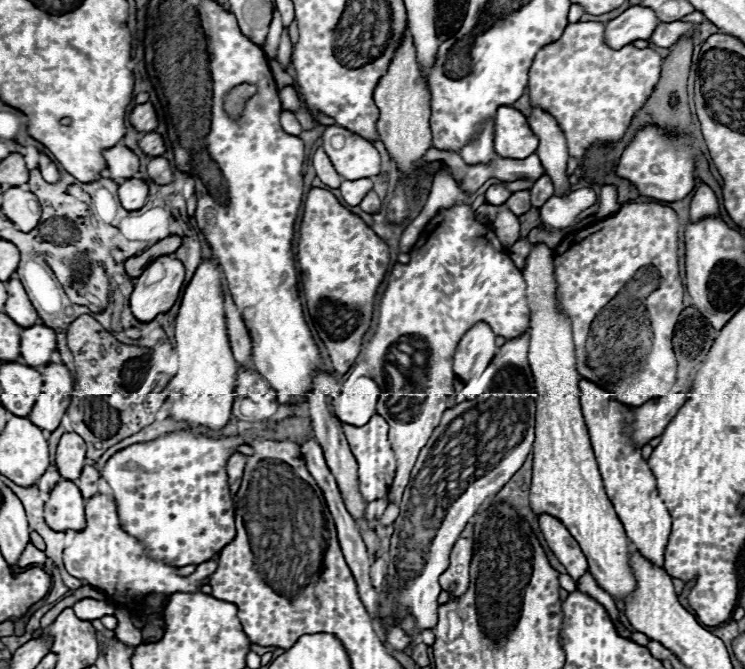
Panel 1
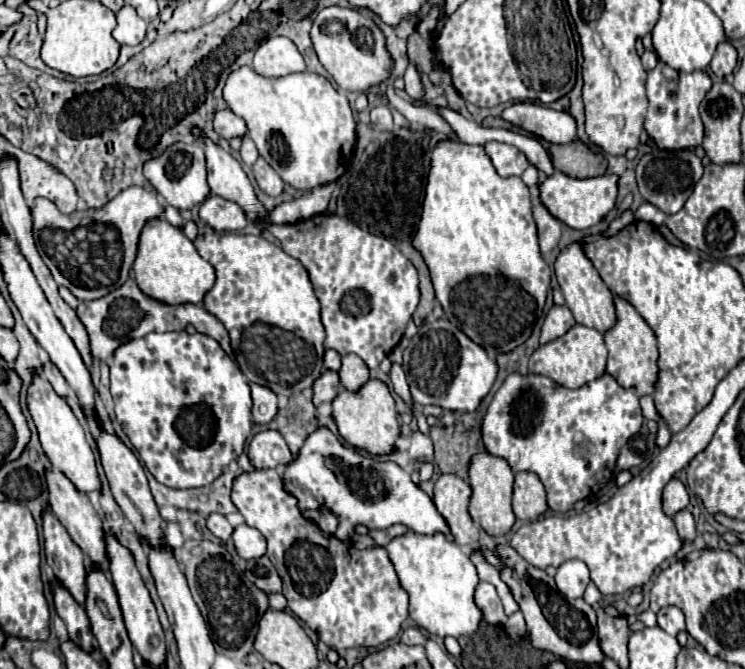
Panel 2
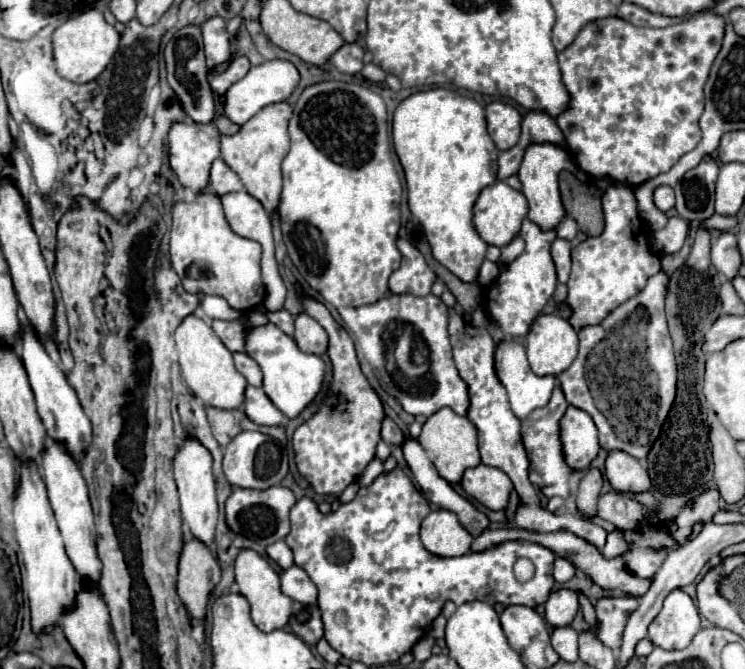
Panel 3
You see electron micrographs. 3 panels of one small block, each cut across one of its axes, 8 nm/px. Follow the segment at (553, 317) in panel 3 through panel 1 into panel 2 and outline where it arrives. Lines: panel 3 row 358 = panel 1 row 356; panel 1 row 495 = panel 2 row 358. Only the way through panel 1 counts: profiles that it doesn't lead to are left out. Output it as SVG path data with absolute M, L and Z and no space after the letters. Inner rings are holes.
M576 324L564 336L552 340L548 344L542 344L538 350L534 350L534 354L530 356L528 370L534 374L544 374L544 376L552 378L554 382L558 382L560 386L580 388L588 380L594 380L596 376L604 374L606 356L608 356L608 350L604 346L602 334L594 328Z

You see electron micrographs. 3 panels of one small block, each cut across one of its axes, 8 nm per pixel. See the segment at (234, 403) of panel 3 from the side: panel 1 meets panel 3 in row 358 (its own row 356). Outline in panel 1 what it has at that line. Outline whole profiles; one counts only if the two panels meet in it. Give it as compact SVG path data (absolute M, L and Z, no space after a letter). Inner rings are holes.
M214 258L204 260L198 266L194 278L184 290L180 312L176 318L176 350L180 368L166 388L170 390L166 402L172 402L170 416L174 420L186 420L190 422L190 426L208 426L212 430L222 428L230 420L238 364L230 350L222 274Z

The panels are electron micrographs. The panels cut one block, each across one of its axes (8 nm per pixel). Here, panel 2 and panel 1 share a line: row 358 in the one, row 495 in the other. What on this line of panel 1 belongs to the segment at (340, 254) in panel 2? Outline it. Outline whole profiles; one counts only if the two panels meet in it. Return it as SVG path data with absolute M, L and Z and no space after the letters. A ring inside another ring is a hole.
M372 416L372 420L368 420L368 424L356 428L352 424L344 424L344 434L350 442L352 454L358 460L358 480L360 480L360 492L364 496L366 502L378 500L386 494L386 490L390 488L388 484L392 484L394 474L396 474L396 456L390 448L388 442L388 424L382 416Z

